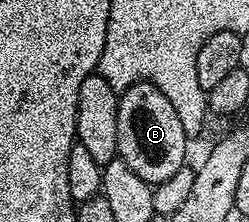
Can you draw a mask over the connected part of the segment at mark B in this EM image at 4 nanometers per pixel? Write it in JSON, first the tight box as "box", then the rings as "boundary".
{"box":[116,81,190,187],"boundary":[[[139,81],[137,85],[131,85],[129,89],[123,90],[119,94],[118,103],[118,147],[116,152],[119,160],[124,161],[134,171],[134,175],[139,175],[147,185],[153,187],[160,185],[164,180],[170,179],[179,168],[186,165],[184,156],[188,153],[190,138],[186,131],[182,131],[182,119],[178,119],[178,114],[174,112],[174,106],[170,104],[170,99],[145,81]]]}

